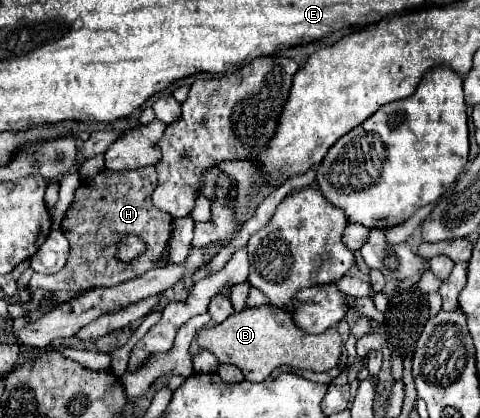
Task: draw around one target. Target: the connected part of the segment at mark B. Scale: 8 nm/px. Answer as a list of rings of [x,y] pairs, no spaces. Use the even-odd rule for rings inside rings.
[[[273,305],[247,307],[241,313],[229,315],[219,325],[203,327],[197,333],[197,341],[201,349],[207,349],[217,355],[219,363],[237,365],[247,381],[265,381],[271,371],[279,365],[291,365],[295,369],[311,369],[311,371],[329,371],[339,363],[343,341],[335,327],[323,331],[321,335],[311,335],[299,329],[291,321],[291,313],[277,309]]]

